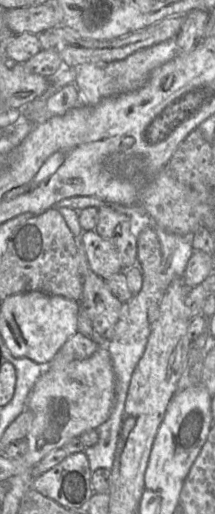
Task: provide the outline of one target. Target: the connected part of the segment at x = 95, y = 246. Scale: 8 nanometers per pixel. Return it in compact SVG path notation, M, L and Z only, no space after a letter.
M90 230L83 232L82 241L89 266L98 276L107 279L124 271L120 255L109 240Z

